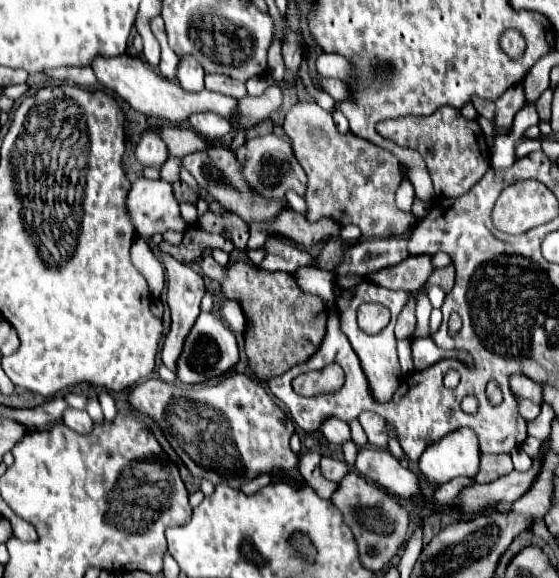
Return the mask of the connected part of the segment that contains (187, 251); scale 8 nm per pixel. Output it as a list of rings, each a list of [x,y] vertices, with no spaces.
[[[188,226],[186,232],[184,232],[184,240],[180,246],[172,246],[168,242],[162,242],[158,246],[160,252],[164,254],[172,254],[178,262],[184,262],[184,264],[190,264],[194,260],[200,258],[200,254],[210,248],[222,248],[224,252],[232,252],[234,250],[234,244],[230,240],[226,240],[222,234],[208,234],[204,230],[200,230],[198,226]]]

